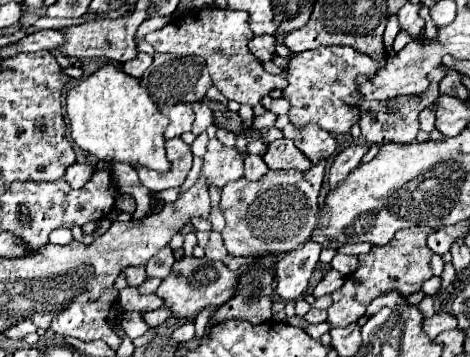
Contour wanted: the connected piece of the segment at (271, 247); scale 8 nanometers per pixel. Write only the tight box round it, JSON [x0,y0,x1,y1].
[221,160,325,256]

